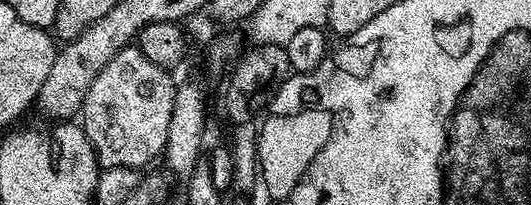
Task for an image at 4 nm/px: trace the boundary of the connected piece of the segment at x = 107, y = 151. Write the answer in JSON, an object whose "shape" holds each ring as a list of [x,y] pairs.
{"shape":[[[127,46],[125,48],[122,48],[120,50],[120,54],[116,54],[116,58],[112,58],[112,62],[108,62],[108,66],[104,66],[104,70],[100,70],[100,74],[96,74],[96,82],[92,82],[92,86],[88,86],[88,94],[86,95],[86,97],[84,98],[84,102],[82,103],[82,111],[80,113],[80,126],[81,128],[83,128],[83,130],[85,130],[86,137],[90,139],[90,144],[91,146],[94,147],[94,152],[98,156],[99,165],[101,165],[103,169],[133,168],[135,170],[142,170],[142,169],[145,169],[147,166],[150,166],[150,165],[145,166],[145,164],[152,163],[153,160],[157,158],[157,156],[159,159],[159,157],[161,157],[163,153],[165,153],[166,143],[168,142],[168,124],[172,122],[172,108],[174,106],[174,94],[176,91],[176,80],[173,80],[173,78],[170,76],[173,76],[173,75],[171,75],[171,73],[167,71],[167,69],[161,68],[160,66],[155,66],[153,62],[148,62],[148,58],[144,58],[144,54],[140,54],[140,50],[137,48],[137,46]]]}

